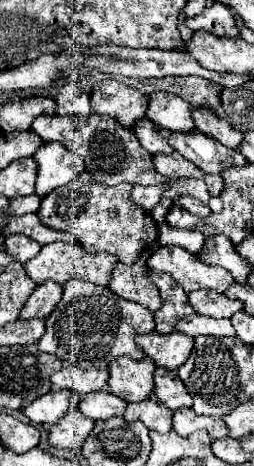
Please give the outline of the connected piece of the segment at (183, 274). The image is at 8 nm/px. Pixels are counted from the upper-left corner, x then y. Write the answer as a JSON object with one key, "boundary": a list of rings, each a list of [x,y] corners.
{"boundary":[[[160,246],[150,256],[148,268],[152,272],[170,274],[184,288],[184,292],[210,288],[224,294],[234,282],[228,270],[220,266],[206,266],[196,258],[196,254],[190,254],[178,246]]]}

